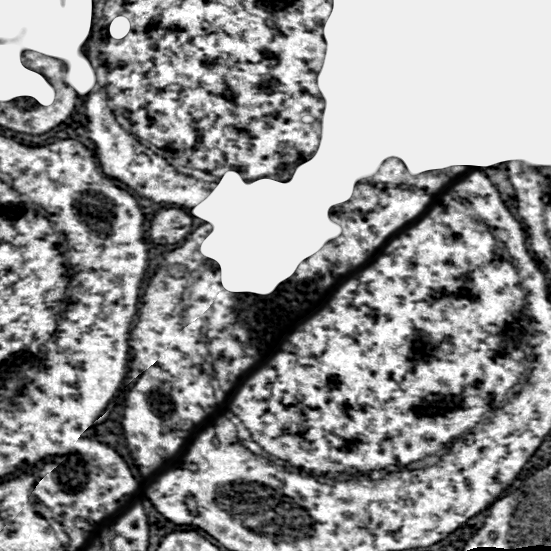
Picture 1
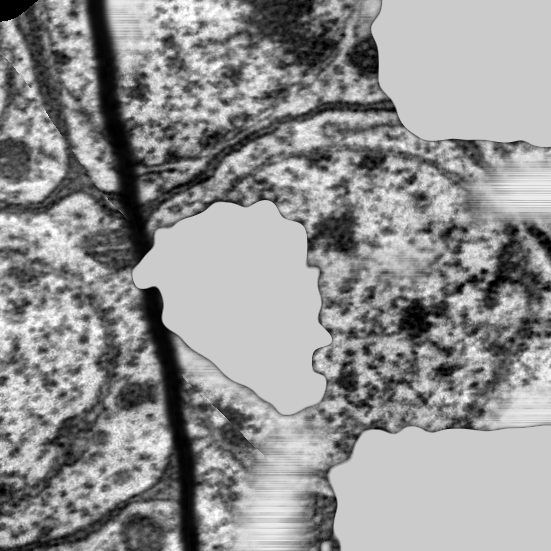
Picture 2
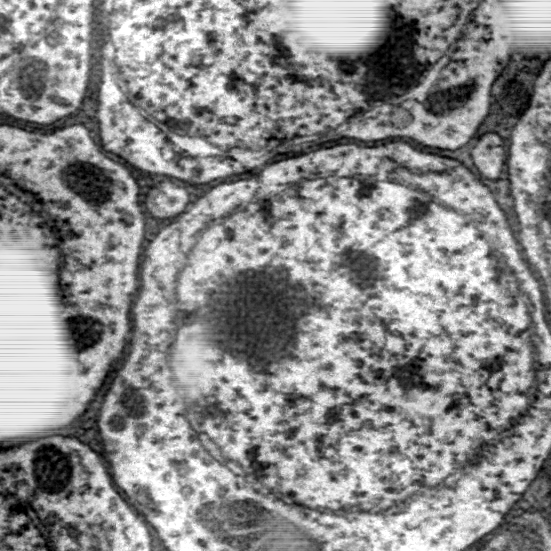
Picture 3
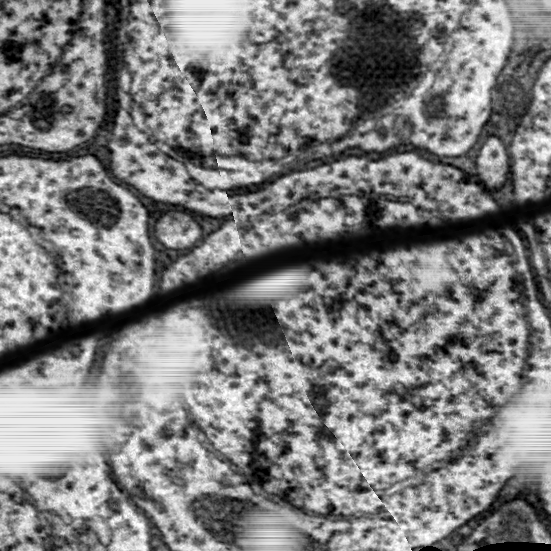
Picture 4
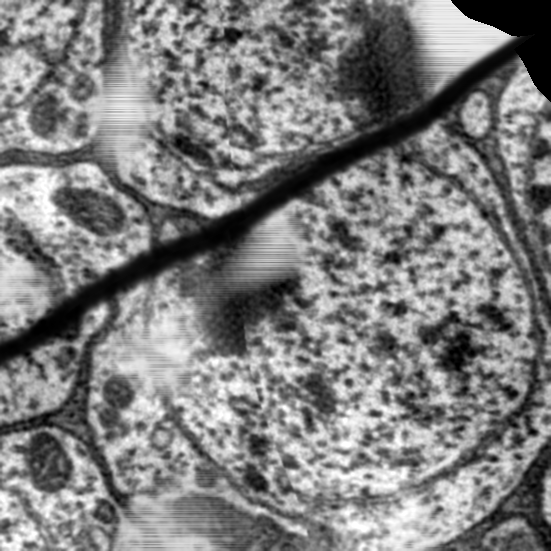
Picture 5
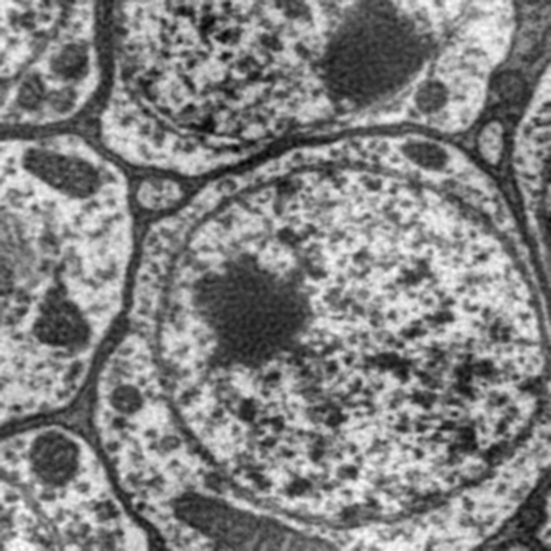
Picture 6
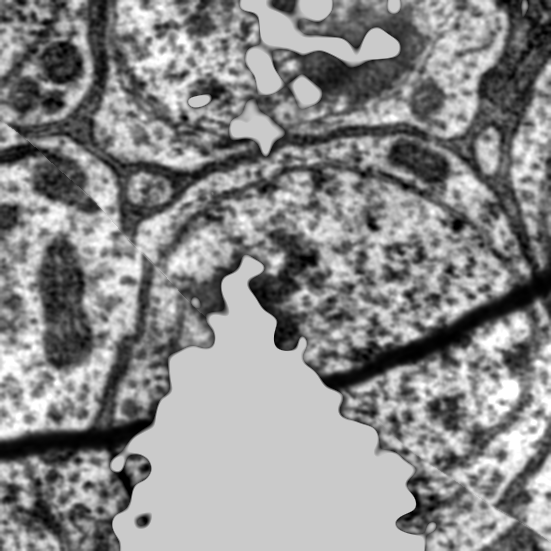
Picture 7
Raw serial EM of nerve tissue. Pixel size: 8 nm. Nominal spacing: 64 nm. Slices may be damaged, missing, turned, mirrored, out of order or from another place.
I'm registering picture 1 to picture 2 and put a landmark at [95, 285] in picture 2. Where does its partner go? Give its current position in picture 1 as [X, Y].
[65, 237]

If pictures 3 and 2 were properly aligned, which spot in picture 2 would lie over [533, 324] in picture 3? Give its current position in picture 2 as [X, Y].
[521, 239]

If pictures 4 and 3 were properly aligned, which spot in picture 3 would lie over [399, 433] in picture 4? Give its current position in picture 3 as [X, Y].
[409, 456]

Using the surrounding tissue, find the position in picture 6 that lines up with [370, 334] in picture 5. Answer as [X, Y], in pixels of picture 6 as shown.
[379, 357]

